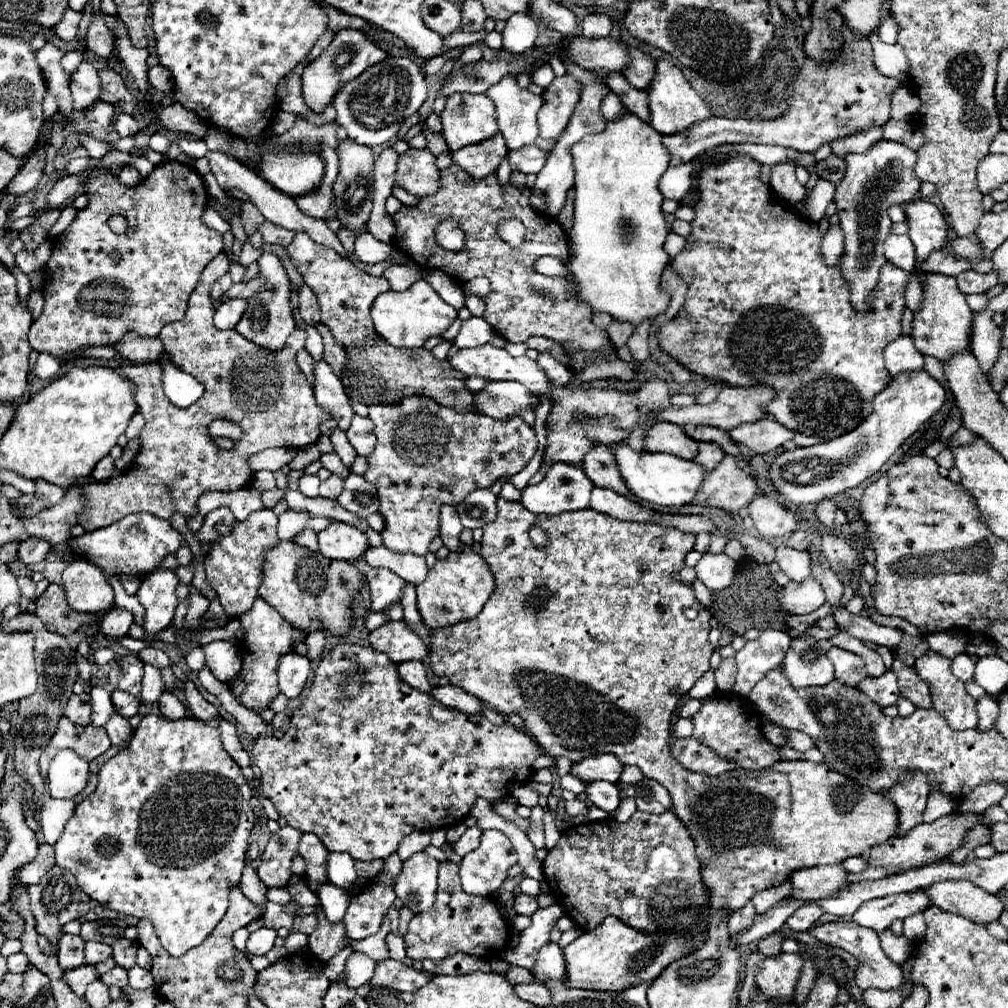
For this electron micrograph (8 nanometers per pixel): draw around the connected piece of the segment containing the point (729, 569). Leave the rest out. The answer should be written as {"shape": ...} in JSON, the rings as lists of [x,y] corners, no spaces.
{"shape":[[[705,553],[699,563],[695,565],[695,573],[697,573],[697,579],[709,587],[711,591],[719,591],[719,589],[725,589],[731,585],[731,579],[733,579],[733,573],[735,573],[735,567],[737,563],[727,557],[725,553]]]}

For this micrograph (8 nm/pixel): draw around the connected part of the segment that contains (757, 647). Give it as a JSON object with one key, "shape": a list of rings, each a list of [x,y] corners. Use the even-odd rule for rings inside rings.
{"shape":[[[767,629],[759,639],[749,641],[741,651],[737,651],[737,679],[733,691],[747,697],[757,681],[771,669],[779,667],[791,645],[791,637],[785,631]]]}

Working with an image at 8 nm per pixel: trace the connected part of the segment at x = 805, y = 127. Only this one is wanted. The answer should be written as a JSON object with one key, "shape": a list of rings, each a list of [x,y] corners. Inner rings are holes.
{"shape":[[[845,37],[843,53],[837,61],[813,61],[805,59],[799,79],[797,95],[791,99],[789,111],[773,121],[745,121],[745,119],[725,119],[711,117],[709,121],[699,121],[691,129],[665,135],[663,147],[671,155],[671,167],[683,165],[697,157],[699,153],[713,151],[723,143],[763,143],[763,145],[783,145],[797,151],[815,153],[823,143],[831,143],[839,137],[851,135],[855,131],[869,129],[873,125],[883,125],[889,121],[891,111],[891,91],[901,87],[899,81],[881,75],[873,65],[873,47],[867,37]]]}

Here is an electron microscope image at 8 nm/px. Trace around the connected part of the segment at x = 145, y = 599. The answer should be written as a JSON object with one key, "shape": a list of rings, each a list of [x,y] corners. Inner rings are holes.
{"shape":[[[169,569],[151,571],[141,581],[137,597],[145,607],[143,631],[147,635],[155,635],[171,623],[177,607],[177,599],[175,599],[177,585],[179,585],[179,579],[175,571],[169,571]]]}

